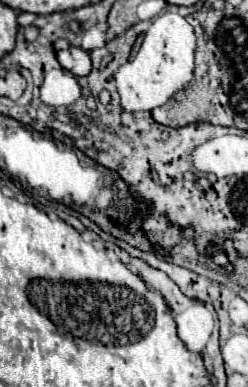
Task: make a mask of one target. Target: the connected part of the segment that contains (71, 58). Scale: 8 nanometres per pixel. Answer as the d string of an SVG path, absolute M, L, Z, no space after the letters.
M70 47L66 51L58 51L56 57L58 57L58 63L66 71L70 71L70 73L74 73L78 77L88 75L90 69L92 69L92 63L90 63L88 53L84 49L80 49L80 47Z

